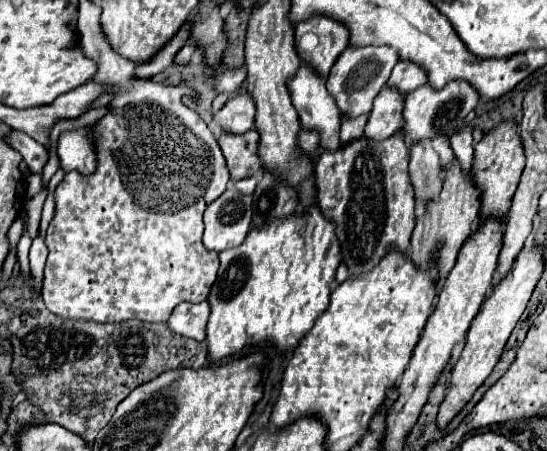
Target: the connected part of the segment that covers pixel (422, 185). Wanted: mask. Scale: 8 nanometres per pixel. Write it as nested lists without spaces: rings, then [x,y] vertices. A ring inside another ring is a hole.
[[[431,141],[413,145],[409,153],[409,177],[417,203],[435,201],[443,187],[443,167],[439,155],[433,151]]]

